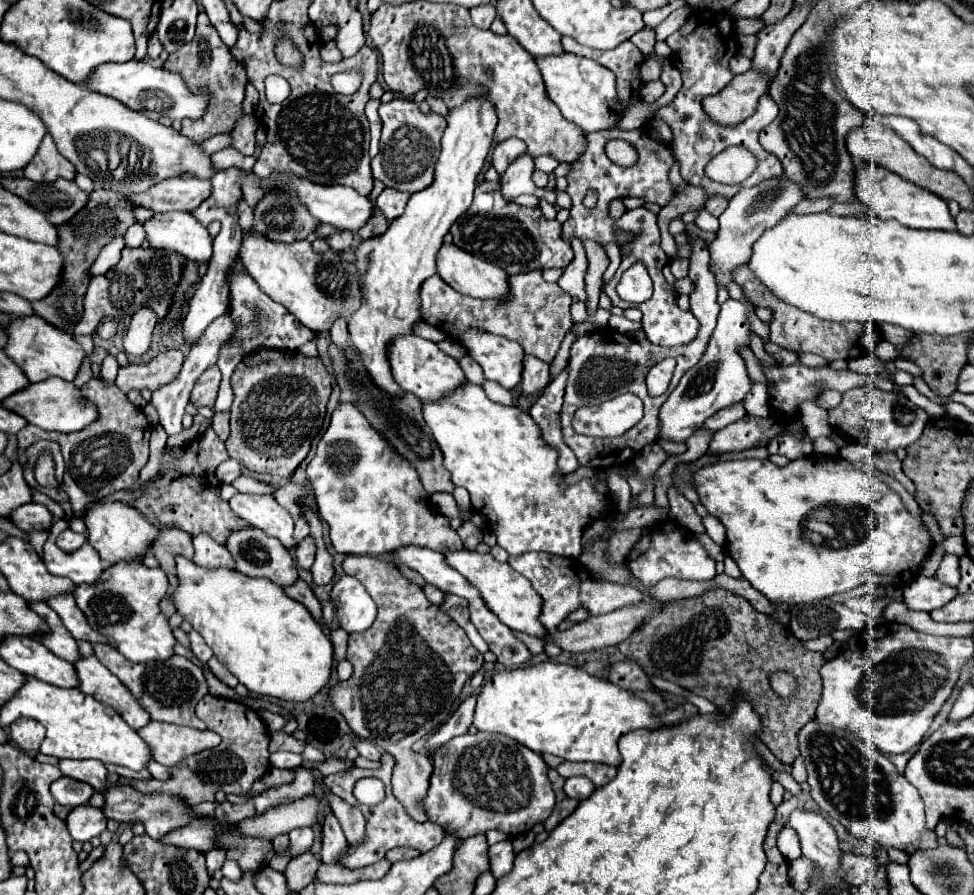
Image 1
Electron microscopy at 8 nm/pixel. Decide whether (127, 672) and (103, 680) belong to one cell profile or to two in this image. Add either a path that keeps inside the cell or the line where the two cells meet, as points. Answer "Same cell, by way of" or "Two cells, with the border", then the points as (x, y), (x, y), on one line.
Two cells, with the border (95, 655), (129, 689), (133, 697), (137, 698), (137, 703), (150, 715), (150, 720)

